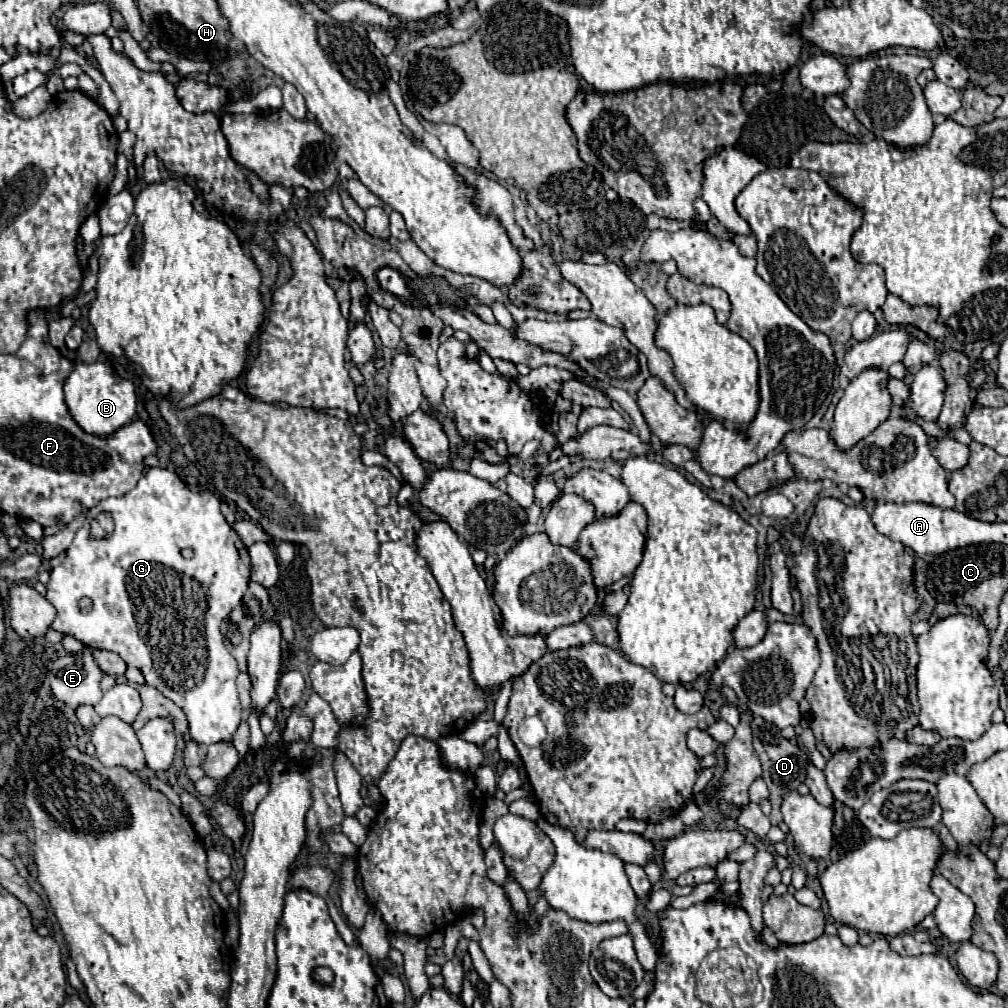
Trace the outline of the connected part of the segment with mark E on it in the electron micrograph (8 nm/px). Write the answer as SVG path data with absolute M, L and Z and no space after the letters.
M66 654L52 664L50 688L58 700L76 708L80 704L96 704L102 698L100 692L102 672L92 654L88 662L80 654Z

